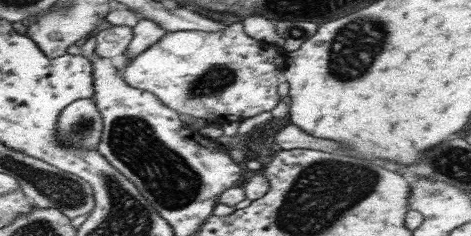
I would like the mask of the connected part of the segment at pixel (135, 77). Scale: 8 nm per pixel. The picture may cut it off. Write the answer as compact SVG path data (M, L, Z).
M241 21L227 25L215 33L204 31L165 32L154 44L135 54L122 69L128 86L152 93L165 107L177 114L204 119L220 127L229 121L240 121L261 112L270 112L278 103L277 84L288 52L271 44L264 44L243 32Z

